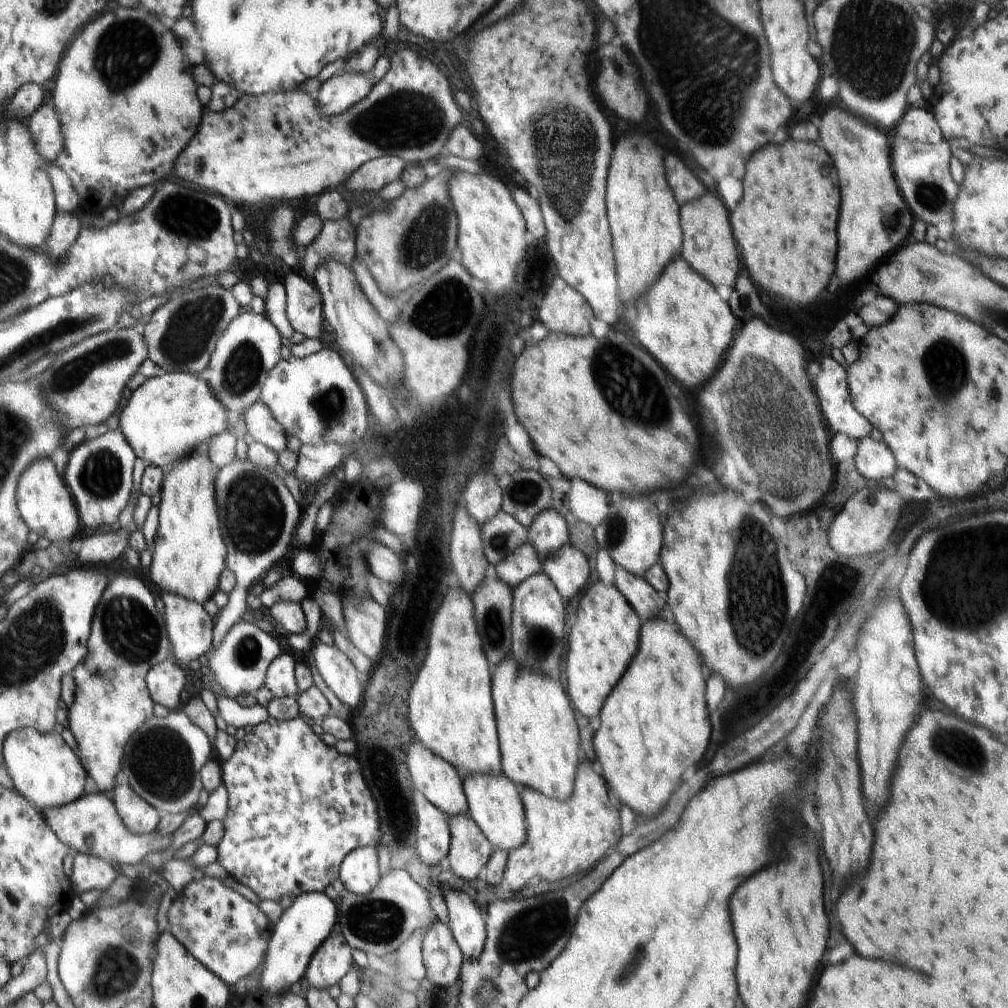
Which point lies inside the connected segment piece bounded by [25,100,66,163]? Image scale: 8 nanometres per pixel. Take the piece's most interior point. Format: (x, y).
(44, 124)

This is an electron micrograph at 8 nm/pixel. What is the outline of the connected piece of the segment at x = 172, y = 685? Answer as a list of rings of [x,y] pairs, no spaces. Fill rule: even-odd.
[[[164,660],[148,672],[148,689],[155,702],[170,710],[181,710],[180,694],[186,686],[184,670],[172,660]]]

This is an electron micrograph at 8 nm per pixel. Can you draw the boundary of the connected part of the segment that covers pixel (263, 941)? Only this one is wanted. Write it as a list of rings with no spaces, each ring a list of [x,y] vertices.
[[[210,876],[188,882],[168,910],[170,933],[208,970],[222,977],[227,987],[260,968],[266,958],[273,925],[259,906],[230,888],[228,881]]]

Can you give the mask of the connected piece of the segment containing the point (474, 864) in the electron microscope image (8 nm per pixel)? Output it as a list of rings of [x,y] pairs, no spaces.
[[[468,812],[447,818],[451,834],[446,855],[449,869],[457,877],[471,881],[478,877],[495,848]]]

